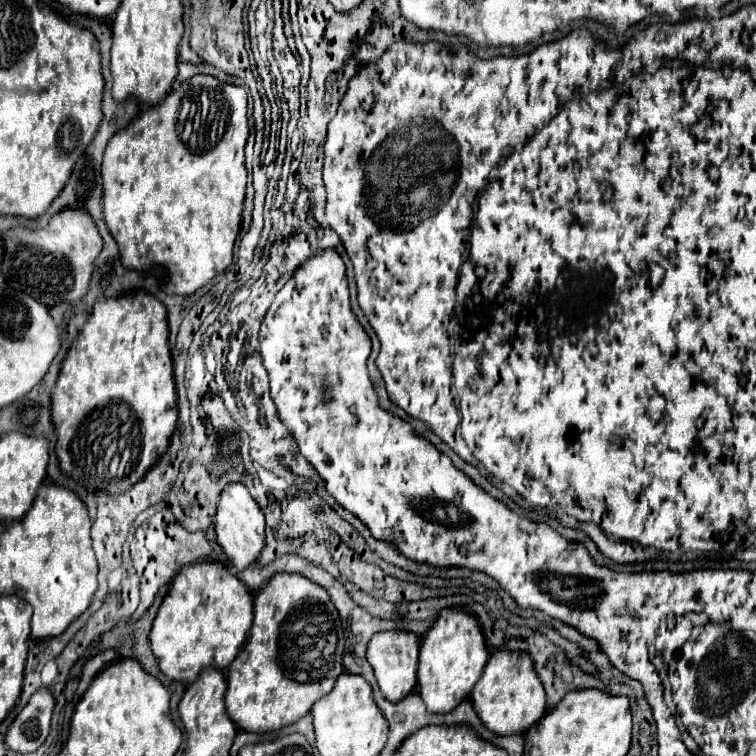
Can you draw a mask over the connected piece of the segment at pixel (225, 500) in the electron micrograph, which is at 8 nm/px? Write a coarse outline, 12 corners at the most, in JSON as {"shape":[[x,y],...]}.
{"shape":[[244,484],[220,492],[218,544],[236,570],[258,560],[264,514]]}

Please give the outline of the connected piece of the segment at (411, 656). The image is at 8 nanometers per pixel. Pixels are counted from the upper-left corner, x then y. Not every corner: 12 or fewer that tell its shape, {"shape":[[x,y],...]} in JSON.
{"shape":[[378,632],[366,658],[388,700],[416,686],[420,638]]}

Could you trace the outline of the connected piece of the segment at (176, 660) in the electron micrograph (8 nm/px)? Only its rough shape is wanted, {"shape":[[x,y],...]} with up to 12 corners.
{"shape":[[222,562],[184,566],[150,630],[192,684],[242,650],[252,592]]}

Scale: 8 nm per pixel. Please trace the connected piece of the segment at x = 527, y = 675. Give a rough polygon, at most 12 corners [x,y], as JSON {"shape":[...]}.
{"shape":[[496,650],[472,690],[484,726],[522,734],[546,714],[530,654]]}

